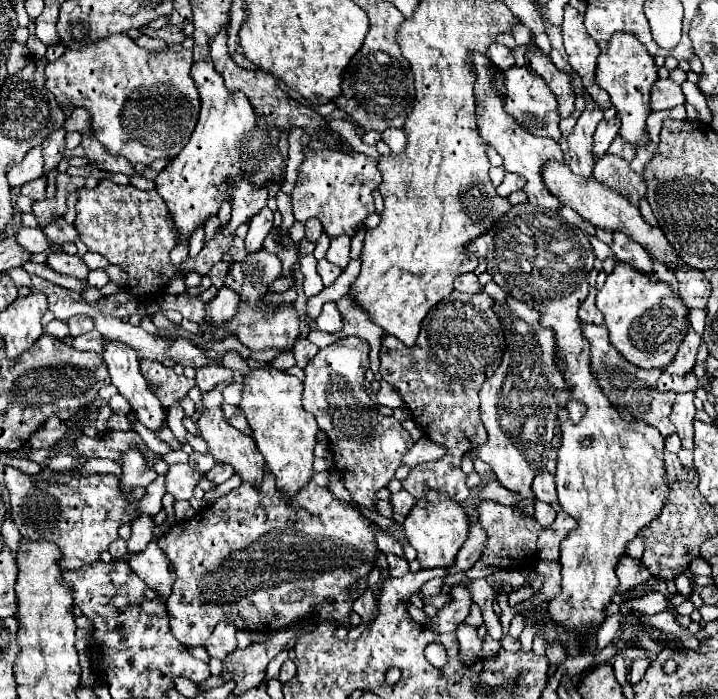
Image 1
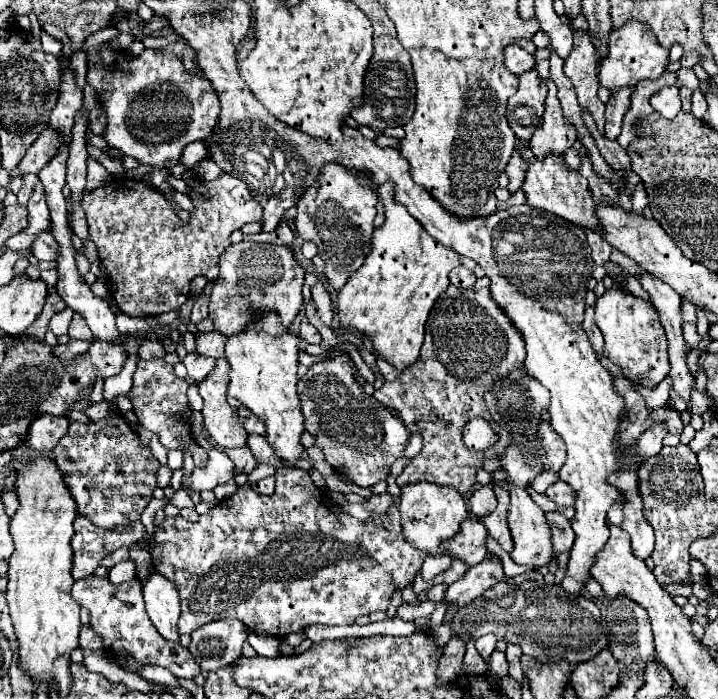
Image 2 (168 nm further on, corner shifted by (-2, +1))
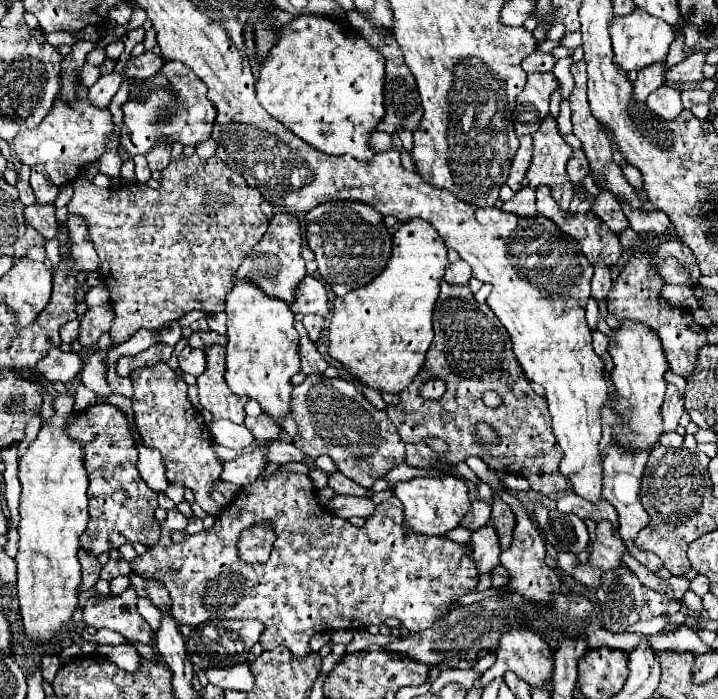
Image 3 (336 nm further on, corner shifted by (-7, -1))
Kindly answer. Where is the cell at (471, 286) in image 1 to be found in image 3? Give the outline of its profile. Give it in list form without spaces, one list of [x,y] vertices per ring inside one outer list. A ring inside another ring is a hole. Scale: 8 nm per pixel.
[[[456,261],[456,263],[450,263],[448,267],[446,267],[446,271],[444,271],[444,281],[448,283],[448,285],[468,285],[468,281],[470,281],[470,275],[472,271],[470,271],[470,267],[468,267],[468,263],[464,263],[464,261]]]

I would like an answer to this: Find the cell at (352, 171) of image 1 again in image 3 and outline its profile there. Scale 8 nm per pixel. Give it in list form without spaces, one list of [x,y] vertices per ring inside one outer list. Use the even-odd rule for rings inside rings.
[[[324,203],[306,213],[306,241],[308,247],[316,255],[318,273],[330,285],[334,295],[346,295],[354,289],[368,285],[374,277],[378,277],[390,261],[392,255],[392,235],[386,231],[382,217],[374,207],[366,207],[364,203]]]

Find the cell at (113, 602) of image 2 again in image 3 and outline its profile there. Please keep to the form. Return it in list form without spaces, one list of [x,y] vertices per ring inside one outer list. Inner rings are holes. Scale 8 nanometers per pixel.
[[[126,589],[122,595],[92,595],[84,607],[84,621],[96,629],[106,627],[122,633],[126,639],[142,641],[146,645],[154,643],[154,633],[150,625],[142,619],[136,609],[134,589]]]

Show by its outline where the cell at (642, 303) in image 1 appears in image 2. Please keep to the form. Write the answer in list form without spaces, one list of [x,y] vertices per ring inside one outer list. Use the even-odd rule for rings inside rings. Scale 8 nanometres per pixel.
[[[613,285],[595,303],[595,323],[605,337],[605,353],[623,367],[623,375],[639,385],[655,387],[669,373],[667,335],[659,319],[659,311],[651,301],[635,297],[633,293]]]

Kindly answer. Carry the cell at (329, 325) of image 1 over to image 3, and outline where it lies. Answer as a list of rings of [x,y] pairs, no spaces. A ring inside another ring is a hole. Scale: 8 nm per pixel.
[[[306,275],[300,283],[298,283],[298,291],[296,291],[296,299],[290,307],[294,313],[300,315],[308,315],[308,313],[316,313],[322,317],[330,317],[330,309],[328,309],[328,295],[326,295],[326,287],[312,275]]]

